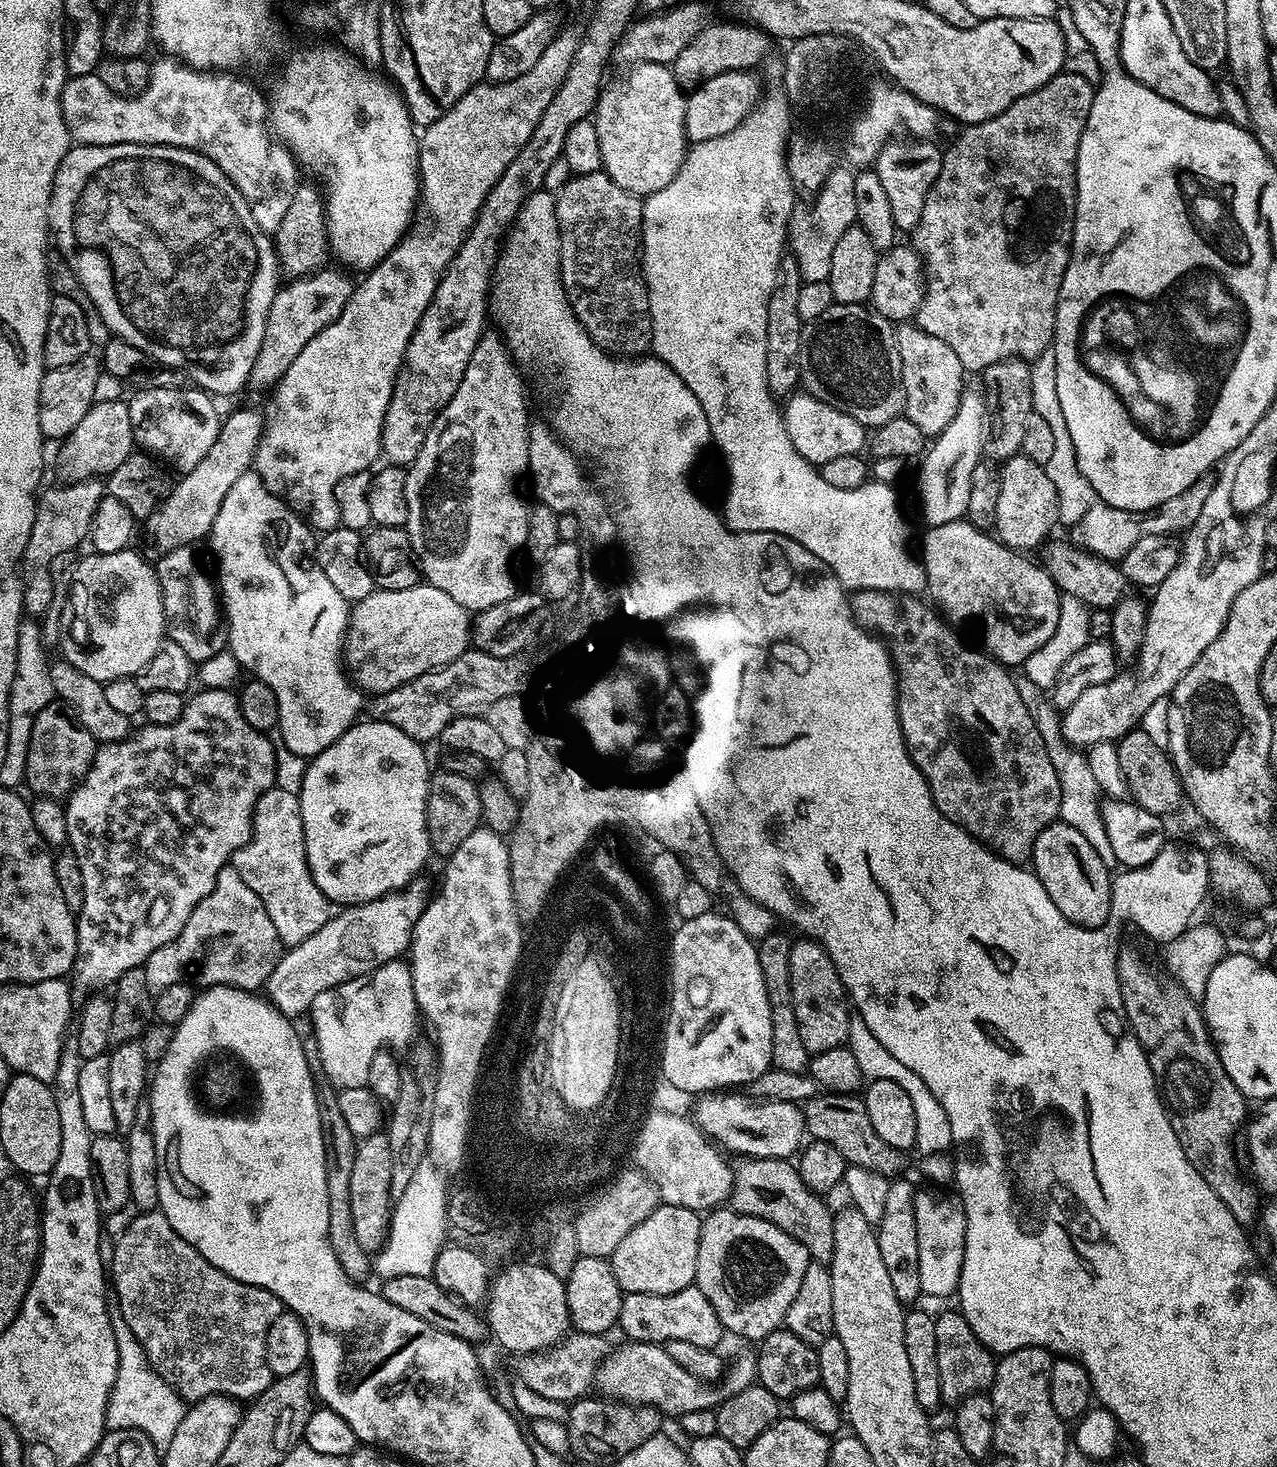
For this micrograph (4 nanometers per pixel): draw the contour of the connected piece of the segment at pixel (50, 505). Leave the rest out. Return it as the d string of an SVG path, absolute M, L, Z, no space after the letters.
M99 481L55 487L45 487L39 497L34 514L34 530L30 530L30 538L22 557L24 610L32 618L40 618L36 616L44 616L52 608L56 584L52 581L54 573L51 562L59 553L79 549L79 544L89 539L94 510L98 510L98 502L106 495L105 485Z

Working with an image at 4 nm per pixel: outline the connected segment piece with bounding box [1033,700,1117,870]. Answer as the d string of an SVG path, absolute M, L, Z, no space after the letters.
M1045 700L1033 709L1033 716L1038 732L1046 745L1046 752L1050 757L1050 762L1054 765L1055 774L1058 776L1059 789L1062 790L1062 802L1060 803L1060 817L1065 824L1073 826L1078 830L1086 842L1094 850L1098 851L1098 856L1102 858L1103 864L1108 869L1113 869L1117 863L1114 858L1113 846L1106 837L1105 823L1102 822L1100 812L1100 791L1094 779L1094 774L1090 771L1087 753L1077 745L1069 743L1064 734L1063 717L1051 701Z

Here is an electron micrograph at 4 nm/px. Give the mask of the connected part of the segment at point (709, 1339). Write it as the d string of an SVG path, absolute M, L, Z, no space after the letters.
M698 1287L683 1288L674 1294L623 1293L620 1302L619 1331L624 1331L629 1341L638 1344L667 1346L672 1342L688 1342L693 1346L715 1349L725 1330L720 1325L714 1306Z

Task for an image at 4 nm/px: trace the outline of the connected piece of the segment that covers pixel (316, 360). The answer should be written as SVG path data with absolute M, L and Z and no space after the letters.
M553 51L551 55L546 54L542 57L538 62L538 66L534 66L534 70L526 70L526 74L522 74L522 78L514 78L510 82L502 82L501 84L495 82L476 84L469 92L462 94L462 98L458 98L458 102L454 102L454 106L450 106L450 110L446 110L446 114L442 114L442 118L438 118L438 122L434 122L429 128L425 128L419 133L422 196L423 199L432 200L432 216L436 219L436 229L429 236L422 237L421 240L415 240L412 234L405 235L404 239L392 249L387 259L375 265L365 275L369 276L361 284L357 283L353 287L352 297L346 302L346 306L340 316L333 320L332 323L327 324L317 336L310 338L310 342L306 342L306 346L302 346L302 354L298 354L298 358L294 358L294 362L290 362L290 370L286 370L286 374L282 374L282 378L267 397L267 400L269 399L268 413L265 411L262 416L263 427L260 430L260 440L256 443L254 470L262 478L266 490L270 490L270 494L274 494L277 498L283 500L308 525L309 529L316 531L317 528L317 533L323 534L329 532L331 528L341 527L338 502L336 501L338 482L342 482L342 478L350 478L350 474L369 471L373 467L371 464L375 462L376 456L378 460L378 455L381 453L380 434L384 425L384 414L386 406L392 397L392 386L396 381L396 375L400 372L400 366L404 361L405 348L418 326L426 306L430 306L430 298L434 298L436 287L440 284L440 277L444 275L444 271L451 264L453 256L456 255L456 249L463 243L466 233L476 223L476 218L480 215L480 207L484 205L484 199L488 196L488 191L496 185L498 178L502 178L506 166L510 166L510 162L514 162L514 158L518 158L518 150L522 150L522 146L526 146L526 141L530 138L530 134L534 134L534 126L538 126L538 118L542 118L542 113L545 112L546 106L550 106L550 98L554 98L554 94L558 94L558 86L562 86L562 82L566 78L566 70L570 59L569 53L567 51L555 52Z

